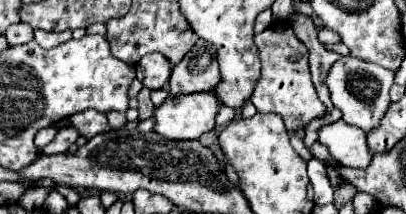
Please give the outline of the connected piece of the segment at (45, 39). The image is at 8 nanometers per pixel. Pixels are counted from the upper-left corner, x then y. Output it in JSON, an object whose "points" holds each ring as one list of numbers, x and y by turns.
{"points":[[35,30,35,40,39,42,41,48,53,48,61,42,71,40,73,32,45,32,45,30]]}

